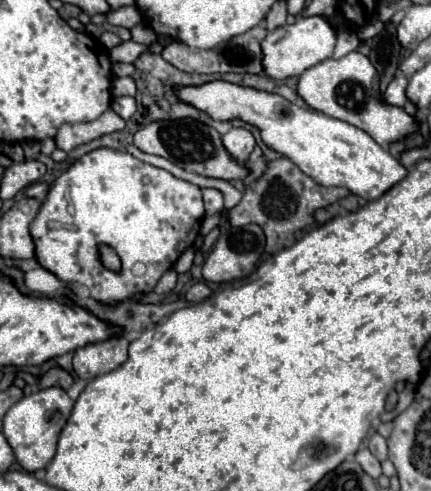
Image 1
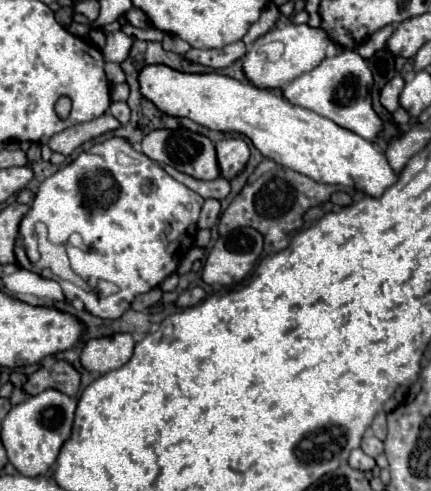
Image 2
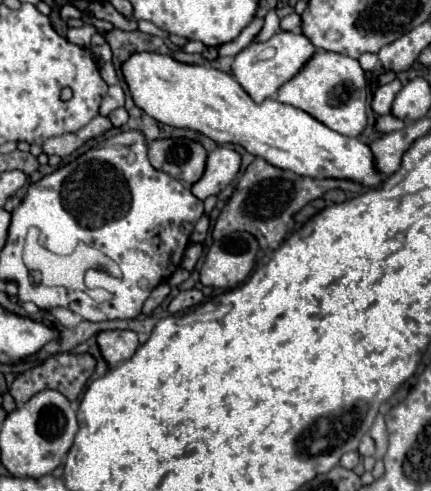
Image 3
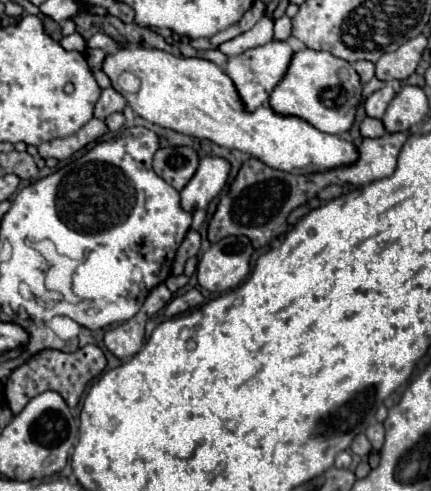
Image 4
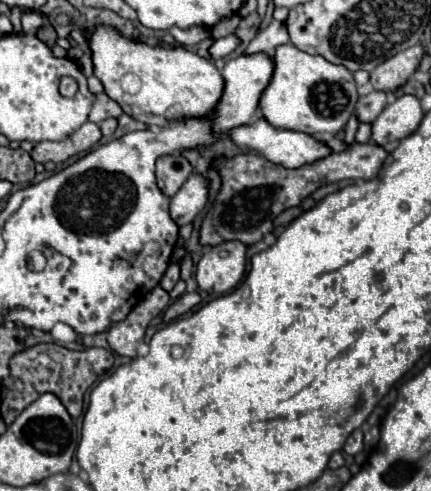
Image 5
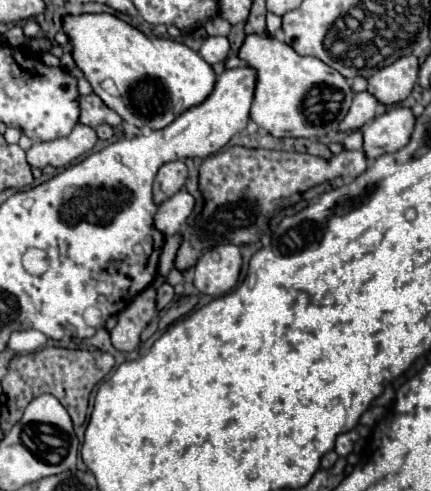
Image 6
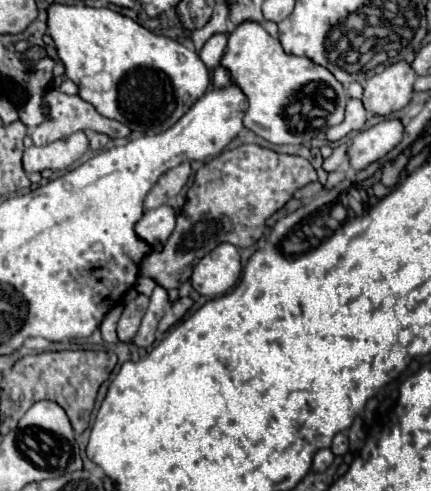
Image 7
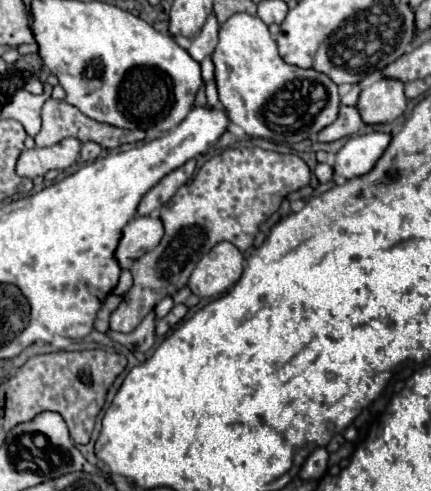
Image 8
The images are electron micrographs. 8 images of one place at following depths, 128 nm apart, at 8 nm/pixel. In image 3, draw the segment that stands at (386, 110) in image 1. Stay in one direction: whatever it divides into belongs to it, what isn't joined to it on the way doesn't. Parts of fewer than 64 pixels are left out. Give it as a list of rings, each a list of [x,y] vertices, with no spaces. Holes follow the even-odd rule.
[[[316,52],[302,70],[278,90],[276,100],[304,110],[344,136],[358,136],[366,126],[366,74],[358,60],[338,52]]]

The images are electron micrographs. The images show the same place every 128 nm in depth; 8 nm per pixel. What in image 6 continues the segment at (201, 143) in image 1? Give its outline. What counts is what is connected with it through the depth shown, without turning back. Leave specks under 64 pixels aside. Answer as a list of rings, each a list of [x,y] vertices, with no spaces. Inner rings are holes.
[[[182,160],[164,164],[154,180],[154,196],[152,196],[154,204],[162,204],[164,200],[168,200],[176,192],[180,192],[184,188],[186,176],[188,176],[188,170]]]

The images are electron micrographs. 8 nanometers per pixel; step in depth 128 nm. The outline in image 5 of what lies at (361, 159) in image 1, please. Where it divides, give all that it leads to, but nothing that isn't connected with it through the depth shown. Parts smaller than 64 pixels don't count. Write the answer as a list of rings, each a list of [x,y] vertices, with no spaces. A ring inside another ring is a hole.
[[[94,26],[86,42],[92,52],[94,76],[102,82],[104,92],[118,102],[128,116],[148,126],[166,126],[172,120],[204,116],[214,110],[222,96],[224,80],[216,66],[182,46],[148,46],[146,42],[136,42],[120,34],[112,26]],[[126,72],[134,72],[142,80],[142,88],[134,96],[126,94],[120,86],[120,78]],[[260,118],[254,126],[240,126],[240,128],[234,128],[230,132],[230,138],[236,142],[236,146],[240,146],[242,150],[254,150],[258,154],[262,154],[264,158],[272,160],[274,164],[284,164],[286,168],[298,168],[298,166],[304,166],[304,164],[310,164],[312,160],[318,160],[318,158],[324,158],[330,154],[330,150],[314,140],[312,136],[308,134],[302,134],[302,132],[292,132],[292,130],[276,130],[274,126],[270,126],[264,118]]]

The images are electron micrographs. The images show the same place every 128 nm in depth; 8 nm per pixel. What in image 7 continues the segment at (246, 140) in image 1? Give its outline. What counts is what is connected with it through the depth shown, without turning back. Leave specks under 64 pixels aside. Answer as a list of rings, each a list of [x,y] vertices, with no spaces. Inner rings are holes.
[[[160,206],[154,210],[146,210],[144,216],[136,222],[134,230],[140,240],[144,240],[150,248],[156,248],[172,234],[176,226],[176,208]]]

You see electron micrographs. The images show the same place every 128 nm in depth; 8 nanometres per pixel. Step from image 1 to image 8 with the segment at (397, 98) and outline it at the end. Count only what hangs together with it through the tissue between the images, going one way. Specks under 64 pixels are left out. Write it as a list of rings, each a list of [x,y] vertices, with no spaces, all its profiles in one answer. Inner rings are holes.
[[[340,106],[338,118],[328,128],[320,130],[318,142],[334,142],[334,140],[340,140],[344,136],[354,136],[362,130],[362,126],[364,126],[364,122],[360,120],[356,108]]]

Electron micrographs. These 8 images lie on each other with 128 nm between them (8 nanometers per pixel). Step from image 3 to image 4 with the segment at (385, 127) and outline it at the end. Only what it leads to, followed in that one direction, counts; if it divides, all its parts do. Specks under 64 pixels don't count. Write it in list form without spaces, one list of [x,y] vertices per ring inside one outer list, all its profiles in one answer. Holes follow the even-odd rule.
[[[364,118],[362,124],[360,124],[360,136],[362,138],[378,138],[382,136],[386,130],[382,126],[380,120],[374,120],[374,118]]]

